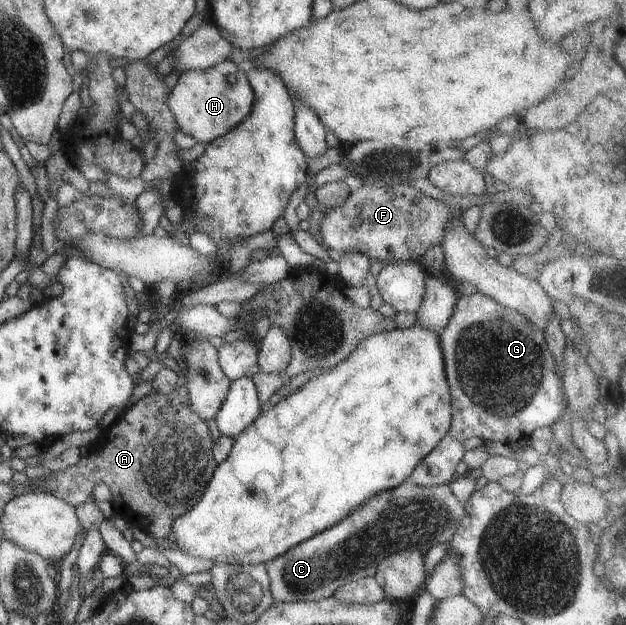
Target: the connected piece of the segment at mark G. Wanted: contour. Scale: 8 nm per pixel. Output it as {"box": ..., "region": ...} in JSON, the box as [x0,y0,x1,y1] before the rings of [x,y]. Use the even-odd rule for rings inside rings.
{"box":[439,291,567,444],"region":[[[477,291],[473,294],[459,295],[458,302],[454,306],[454,312],[450,316],[450,320],[444,330],[439,332],[440,346],[442,346],[442,356],[444,356],[444,372],[448,379],[448,386],[450,386],[450,394],[452,395],[452,422],[450,430],[447,433],[448,436],[464,442],[469,438],[478,436],[478,438],[484,441],[501,442],[502,444],[510,444],[510,442],[518,442],[522,438],[529,438],[530,434],[536,430],[536,428],[544,428],[544,426],[551,426],[558,418],[562,418],[564,410],[567,410],[567,396],[563,389],[563,384],[556,374],[556,360],[549,348],[549,344],[546,342],[545,332],[538,330],[528,318],[524,318],[520,312],[512,310],[502,306],[499,302],[496,302],[493,298],[490,298],[482,291]]]}

